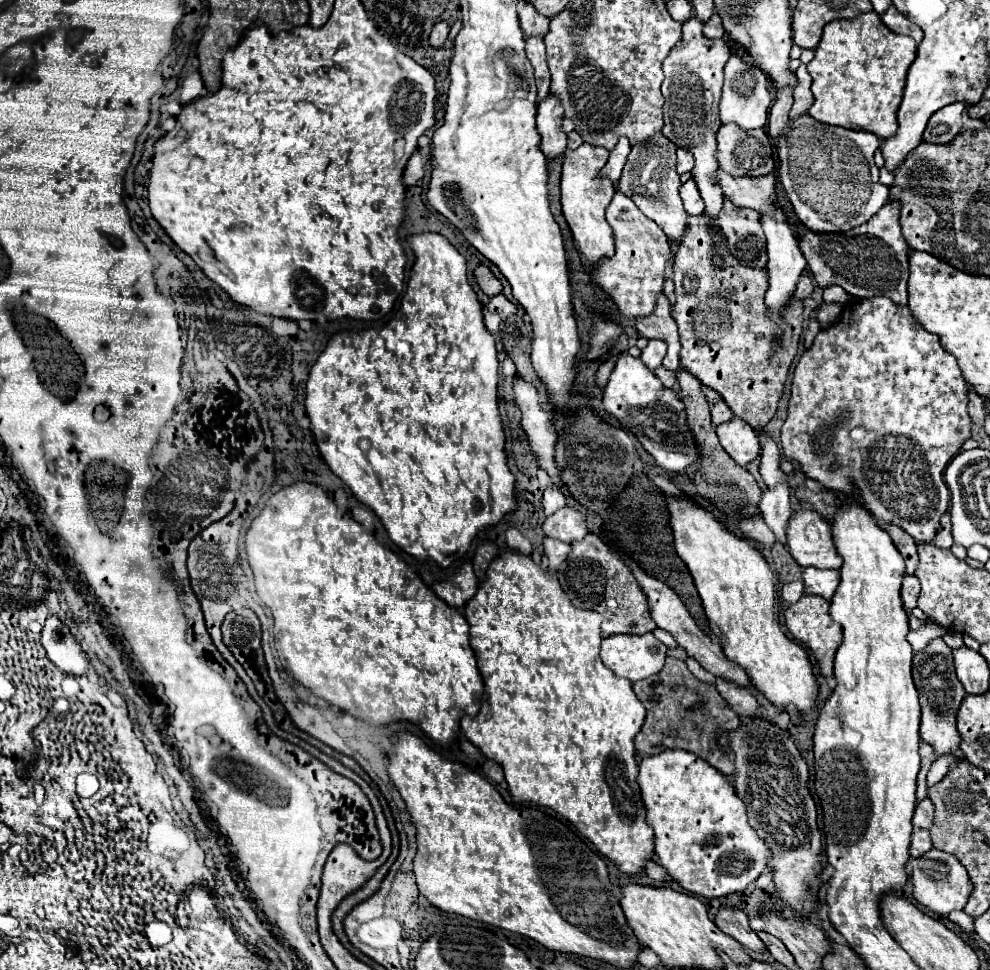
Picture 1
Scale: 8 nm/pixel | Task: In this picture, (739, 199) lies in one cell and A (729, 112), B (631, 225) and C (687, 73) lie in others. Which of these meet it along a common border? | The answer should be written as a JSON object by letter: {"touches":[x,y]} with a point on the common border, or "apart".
{"A":"apart","B":"apart","C":{"touches":[719,184]}}

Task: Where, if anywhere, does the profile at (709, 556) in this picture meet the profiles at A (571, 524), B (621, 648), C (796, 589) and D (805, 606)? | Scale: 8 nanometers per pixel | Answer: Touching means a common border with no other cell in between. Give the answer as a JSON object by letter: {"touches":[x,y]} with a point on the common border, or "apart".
{"A":"apart","B":"apart","C":{"touches":[779,592]},"D":{"touches":[798,642]}}

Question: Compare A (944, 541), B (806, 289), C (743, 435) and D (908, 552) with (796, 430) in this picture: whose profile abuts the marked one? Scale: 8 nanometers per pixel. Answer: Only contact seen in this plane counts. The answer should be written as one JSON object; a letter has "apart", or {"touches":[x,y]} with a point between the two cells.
{"A":{"touches":[939,526]},"B":"apart","C":"apart","D":{"touches":[901,529]}}

